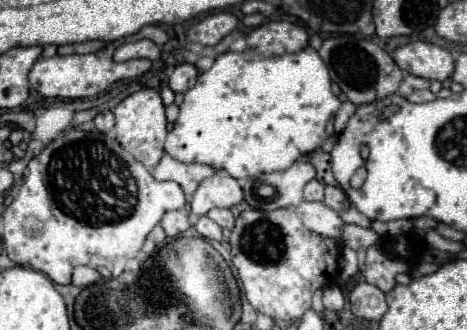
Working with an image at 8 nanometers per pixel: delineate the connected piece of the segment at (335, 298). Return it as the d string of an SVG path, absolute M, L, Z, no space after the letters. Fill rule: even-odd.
M328 286L324 290L324 306L328 310L340 312L344 308L344 292L338 286Z

